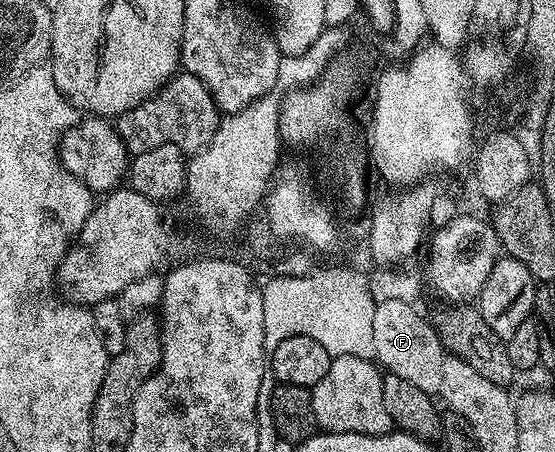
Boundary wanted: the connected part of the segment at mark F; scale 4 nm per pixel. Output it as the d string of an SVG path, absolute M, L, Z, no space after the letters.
M399 299L376 302L375 317L372 320L374 358L388 372L394 373L399 379L407 379L411 387L419 387L419 391L437 395L447 354L436 329L417 307L416 304Z

